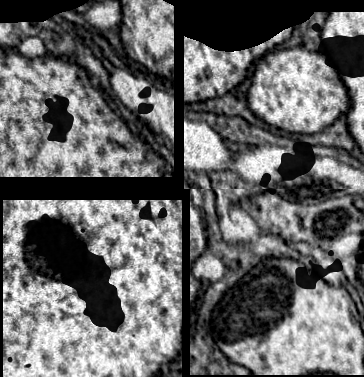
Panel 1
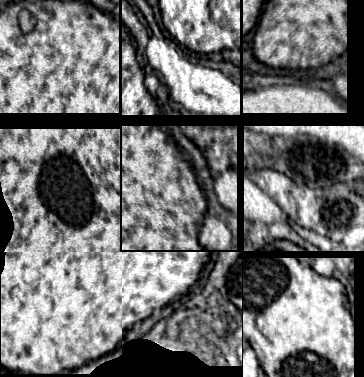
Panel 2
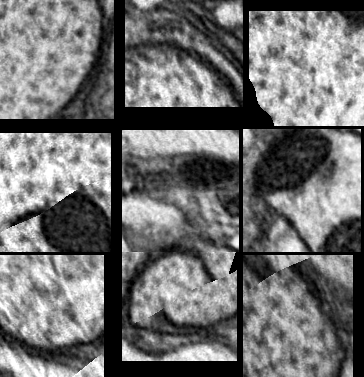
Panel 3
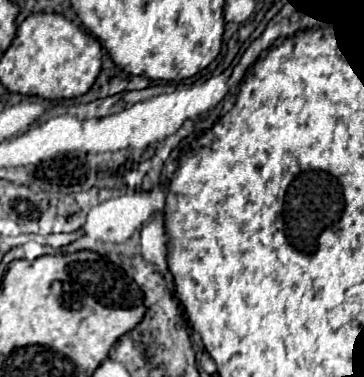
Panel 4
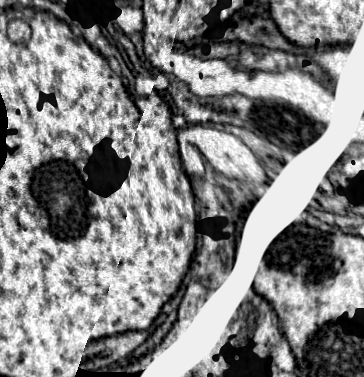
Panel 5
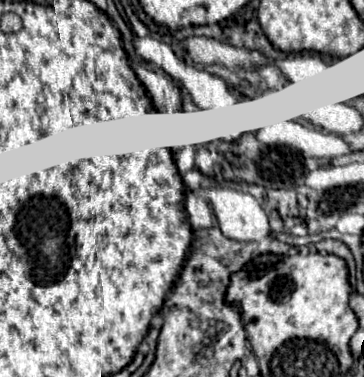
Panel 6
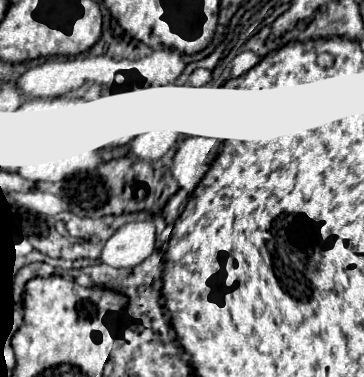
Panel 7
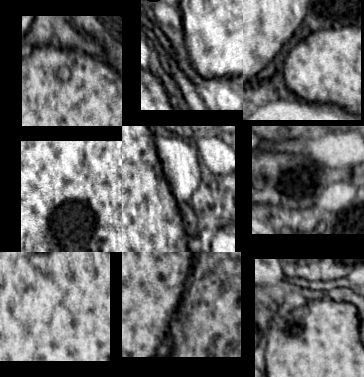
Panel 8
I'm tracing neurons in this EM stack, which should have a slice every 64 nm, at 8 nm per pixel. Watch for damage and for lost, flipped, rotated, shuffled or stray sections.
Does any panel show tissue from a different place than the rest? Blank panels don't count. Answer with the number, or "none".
none

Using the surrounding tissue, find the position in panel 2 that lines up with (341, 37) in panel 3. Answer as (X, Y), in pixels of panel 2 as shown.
(53, 243)

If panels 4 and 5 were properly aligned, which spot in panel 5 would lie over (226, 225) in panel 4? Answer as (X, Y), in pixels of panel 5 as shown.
(138, 168)

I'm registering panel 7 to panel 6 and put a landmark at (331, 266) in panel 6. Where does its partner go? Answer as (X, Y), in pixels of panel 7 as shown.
(39, 288)

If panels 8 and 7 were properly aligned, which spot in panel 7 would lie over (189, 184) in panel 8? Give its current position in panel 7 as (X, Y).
(181, 173)

